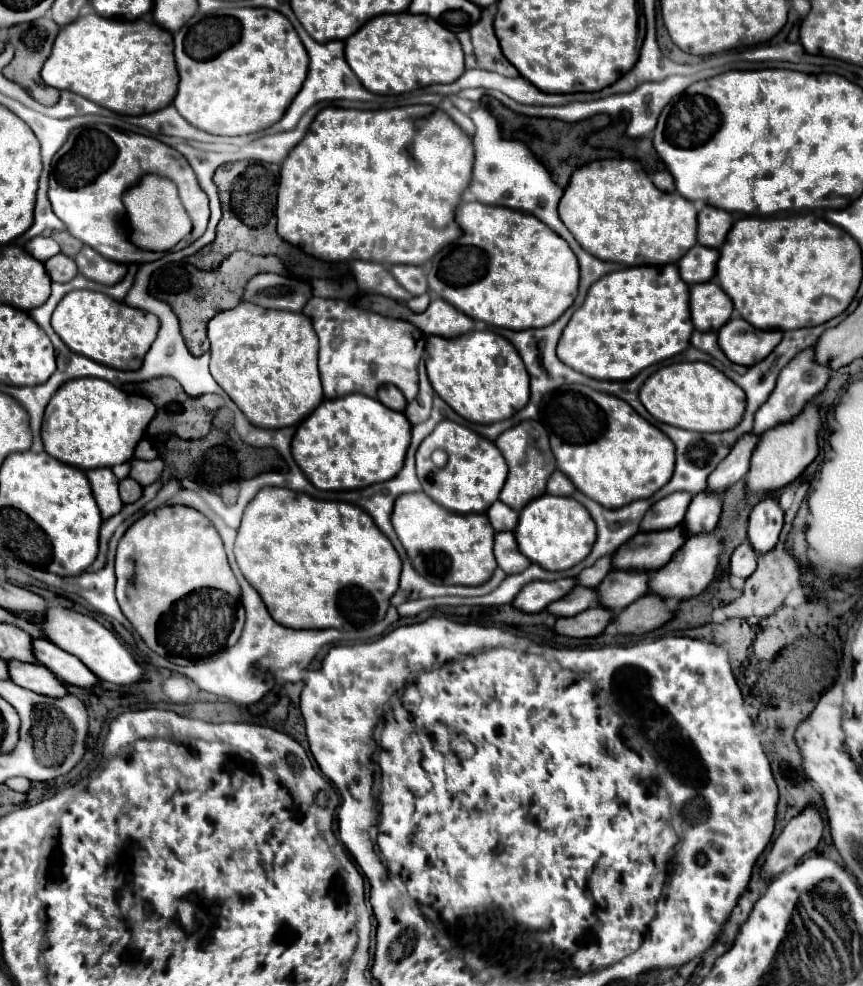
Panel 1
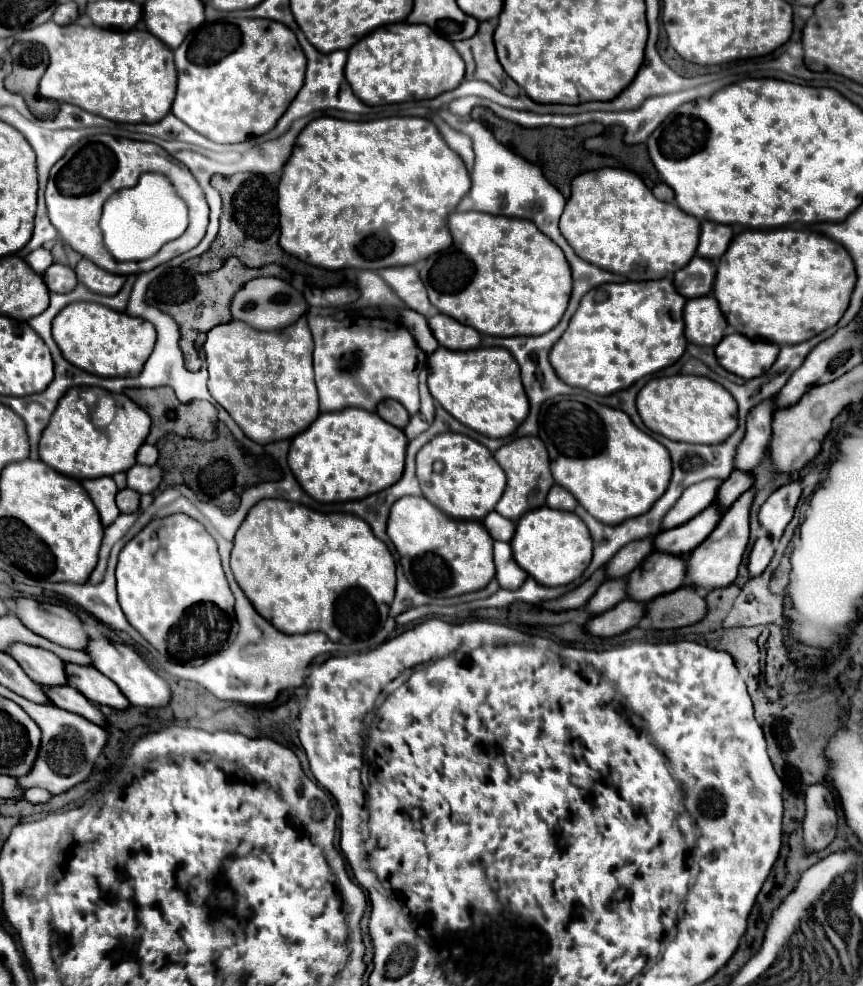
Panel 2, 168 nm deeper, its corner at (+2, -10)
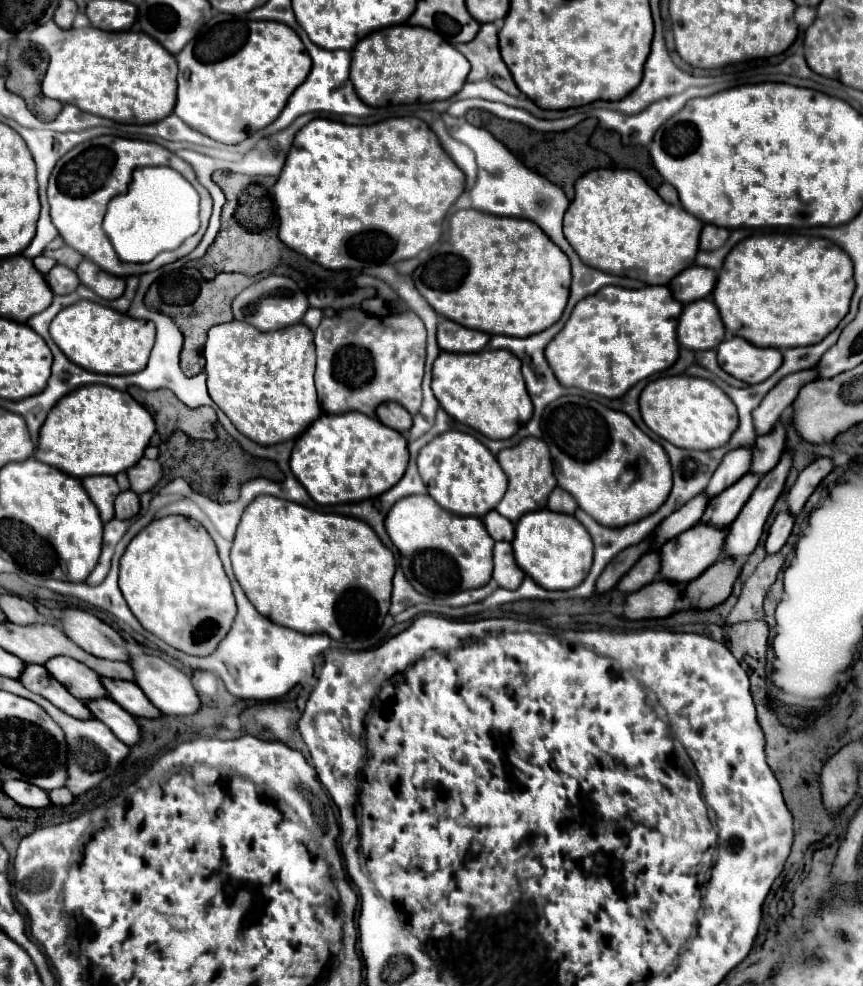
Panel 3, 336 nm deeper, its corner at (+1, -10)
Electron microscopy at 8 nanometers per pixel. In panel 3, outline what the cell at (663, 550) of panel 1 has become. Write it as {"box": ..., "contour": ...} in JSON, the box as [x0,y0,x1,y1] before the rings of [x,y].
{"box":[701,472,761,526],"contour":[[[747,472],[731,488],[727,488],[719,496],[711,498],[701,522],[709,522],[713,526],[729,526],[737,518],[737,514],[741,512],[743,504],[751,498],[759,480],[761,480],[759,474]]]}

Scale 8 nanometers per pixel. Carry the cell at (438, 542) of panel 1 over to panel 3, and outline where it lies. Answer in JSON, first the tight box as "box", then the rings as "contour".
{"box":[385,494,495,598],"contour":[[[425,494],[425,496],[407,496],[407,498],[399,500],[387,514],[385,528],[387,528],[391,542],[395,544],[395,548],[401,554],[401,568],[405,572],[405,578],[417,592],[421,592],[425,596],[441,598],[441,596],[447,596],[453,592],[481,588],[491,580],[491,574],[493,574],[491,552],[493,552],[495,540],[491,540],[489,532],[483,528],[483,522],[479,518],[455,516],[455,514],[443,510],[431,496]]]}

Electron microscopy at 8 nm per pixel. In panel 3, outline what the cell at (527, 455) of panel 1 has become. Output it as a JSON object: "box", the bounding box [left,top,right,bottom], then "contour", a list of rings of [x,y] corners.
{"box":[497,438,557,522],"contour":[[[525,438],[513,448],[505,448],[497,454],[497,462],[503,468],[503,472],[509,478],[509,488],[503,500],[497,504],[497,512],[511,522],[517,522],[523,514],[533,512],[533,510],[543,510],[547,506],[547,498],[557,486],[557,480],[553,476],[553,464],[549,456],[549,448],[543,440],[539,438]]]}

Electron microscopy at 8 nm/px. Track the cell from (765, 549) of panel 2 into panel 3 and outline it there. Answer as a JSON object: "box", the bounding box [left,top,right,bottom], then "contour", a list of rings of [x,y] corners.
{"box":[765,510,795,554],"contour":[[[785,510],[785,512],[777,514],[775,522],[773,522],[771,528],[769,528],[769,536],[767,536],[767,542],[765,542],[767,554],[779,552],[779,548],[787,542],[787,538],[789,538],[793,526],[795,526],[795,516],[793,516],[791,512]]]}

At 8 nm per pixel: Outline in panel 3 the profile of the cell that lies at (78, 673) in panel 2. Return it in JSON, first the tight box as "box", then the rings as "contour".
{"box":[101,678,163,718],"contour":[[[101,678],[103,686],[109,692],[109,698],[113,698],[119,706],[127,708],[127,712],[131,712],[133,716],[141,716],[141,718],[159,718],[163,716],[159,712],[159,708],[155,708],[149,698],[143,694],[143,690],[139,686],[135,686],[135,682],[125,682],[125,680],[111,680],[111,678]]]}

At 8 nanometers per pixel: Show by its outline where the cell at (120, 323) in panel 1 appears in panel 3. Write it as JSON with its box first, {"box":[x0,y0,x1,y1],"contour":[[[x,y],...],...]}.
{"box":[51,300,155,374],"contour":[[[79,300],[55,316],[51,322],[51,338],[71,362],[85,370],[97,374],[135,374],[147,366],[155,342],[155,324],[91,300]]]}

